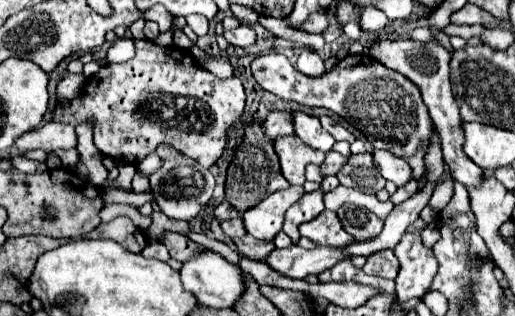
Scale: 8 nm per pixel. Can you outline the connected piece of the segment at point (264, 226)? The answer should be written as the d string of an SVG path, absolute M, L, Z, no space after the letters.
M288 187L284 191L276 191L272 195L268 195L262 203L258 203L258 207L252 207L250 211L244 213L246 231L256 239L272 241L276 237L276 233L282 231L284 213L302 195L304 195L302 187Z

